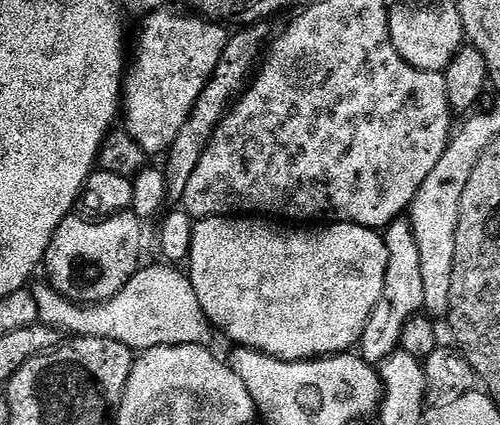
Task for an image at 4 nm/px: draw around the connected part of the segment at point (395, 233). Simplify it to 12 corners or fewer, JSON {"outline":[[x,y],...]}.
{"outline":[[407,218],[383,230],[387,278],[359,355],[379,366],[424,309],[423,261]]}

